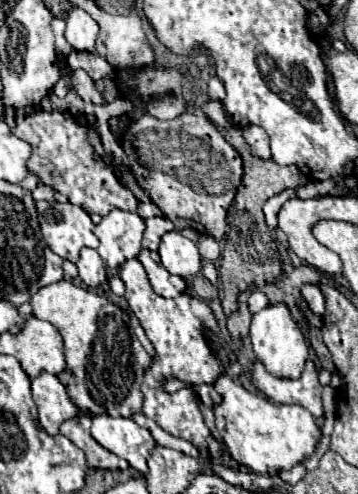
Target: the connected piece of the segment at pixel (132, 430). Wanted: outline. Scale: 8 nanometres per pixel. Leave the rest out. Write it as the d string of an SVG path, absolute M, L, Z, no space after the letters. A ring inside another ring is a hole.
M94 416L92 418L92 436L106 450L114 452L120 458L126 458L132 468L140 474L148 470L150 450L156 446L148 430L140 428L130 418L112 418L112 416Z

